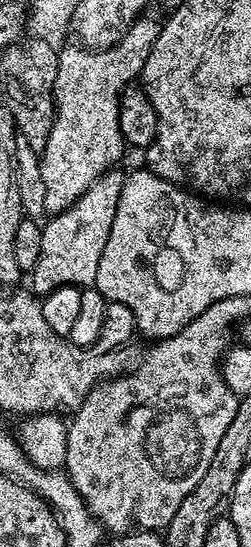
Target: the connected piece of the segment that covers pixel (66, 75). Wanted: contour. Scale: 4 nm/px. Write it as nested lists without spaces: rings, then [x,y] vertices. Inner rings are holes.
[[[148,18],[137,19],[112,47],[93,49],[83,45],[65,45],[59,49],[60,64],[52,90],[56,116],[52,122],[50,137],[43,151],[39,152],[41,175],[46,187],[45,212],[49,216],[62,213],[67,207],[74,205],[74,201],[78,201],[78,197],[82,197],[82,193],[86,193],[86,189],[90,189],[90,185],[94,185],[100,175],[113,170],[119,164],[116,162],[123,157],[124,151],[126,152],[122,129],[118,125],[118,105],[122,89],[126,89],[128,83],[135,83],[143,76],[146,57],[150,57],[150,49],[154,41],[158,41],[161,20]]]

